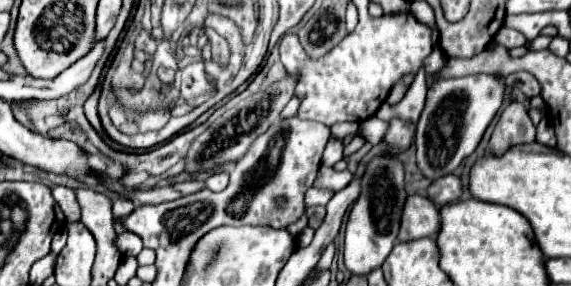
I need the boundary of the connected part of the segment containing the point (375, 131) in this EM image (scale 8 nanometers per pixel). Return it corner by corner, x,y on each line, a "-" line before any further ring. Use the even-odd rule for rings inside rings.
370,117
370,119
366,119
366,121
360,123
360,129
362,129
364,139
366,139
368,143
376,145
376,143
380,143
380,141
384,139
386,129
388,129
388,121
382,121
382,119
378,119
378,117

